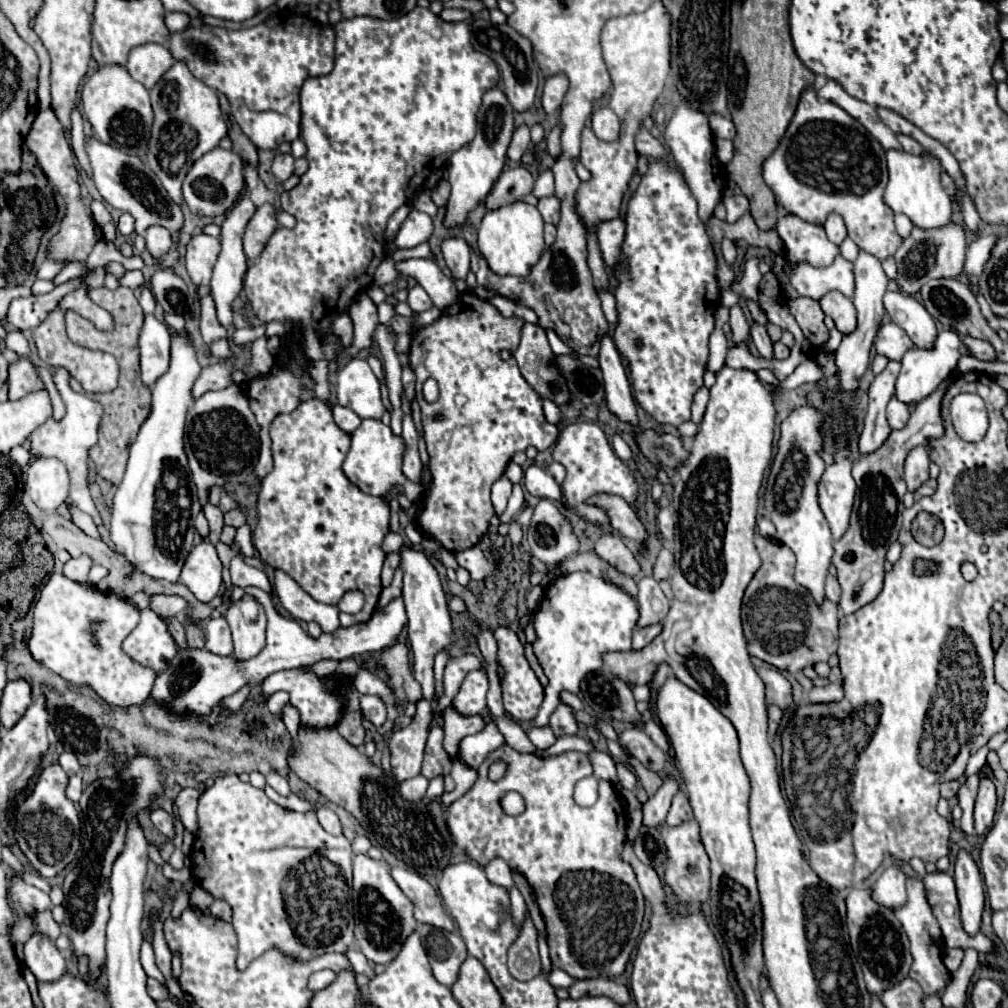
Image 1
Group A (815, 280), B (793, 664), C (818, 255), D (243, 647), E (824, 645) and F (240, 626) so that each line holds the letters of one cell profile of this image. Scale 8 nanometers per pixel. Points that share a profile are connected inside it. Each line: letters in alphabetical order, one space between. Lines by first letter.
A
B E
C
D F

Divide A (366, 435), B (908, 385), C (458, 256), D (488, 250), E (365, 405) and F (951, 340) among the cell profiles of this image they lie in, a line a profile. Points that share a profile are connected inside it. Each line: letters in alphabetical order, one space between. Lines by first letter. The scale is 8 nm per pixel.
A
B F
C
D
E

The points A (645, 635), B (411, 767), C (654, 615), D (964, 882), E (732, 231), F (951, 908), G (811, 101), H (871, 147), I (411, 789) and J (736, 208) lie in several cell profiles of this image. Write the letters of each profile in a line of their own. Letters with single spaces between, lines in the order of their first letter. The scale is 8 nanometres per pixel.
A
B
C
D
E
F
G H
I
J

